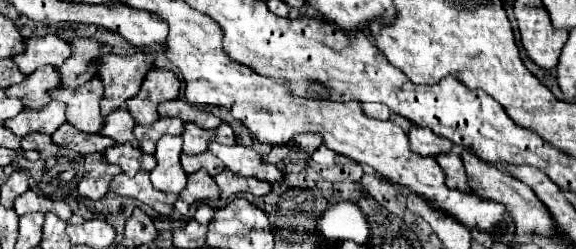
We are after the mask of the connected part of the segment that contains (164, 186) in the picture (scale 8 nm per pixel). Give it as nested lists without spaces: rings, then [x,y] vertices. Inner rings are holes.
[[[163,136],[157,140],[157,152],[155,152],[157,166],[149,172],[155,190],[179,194],[185,188],[187,174],[179,164],[181,144],[183,142],[179,136]]]

